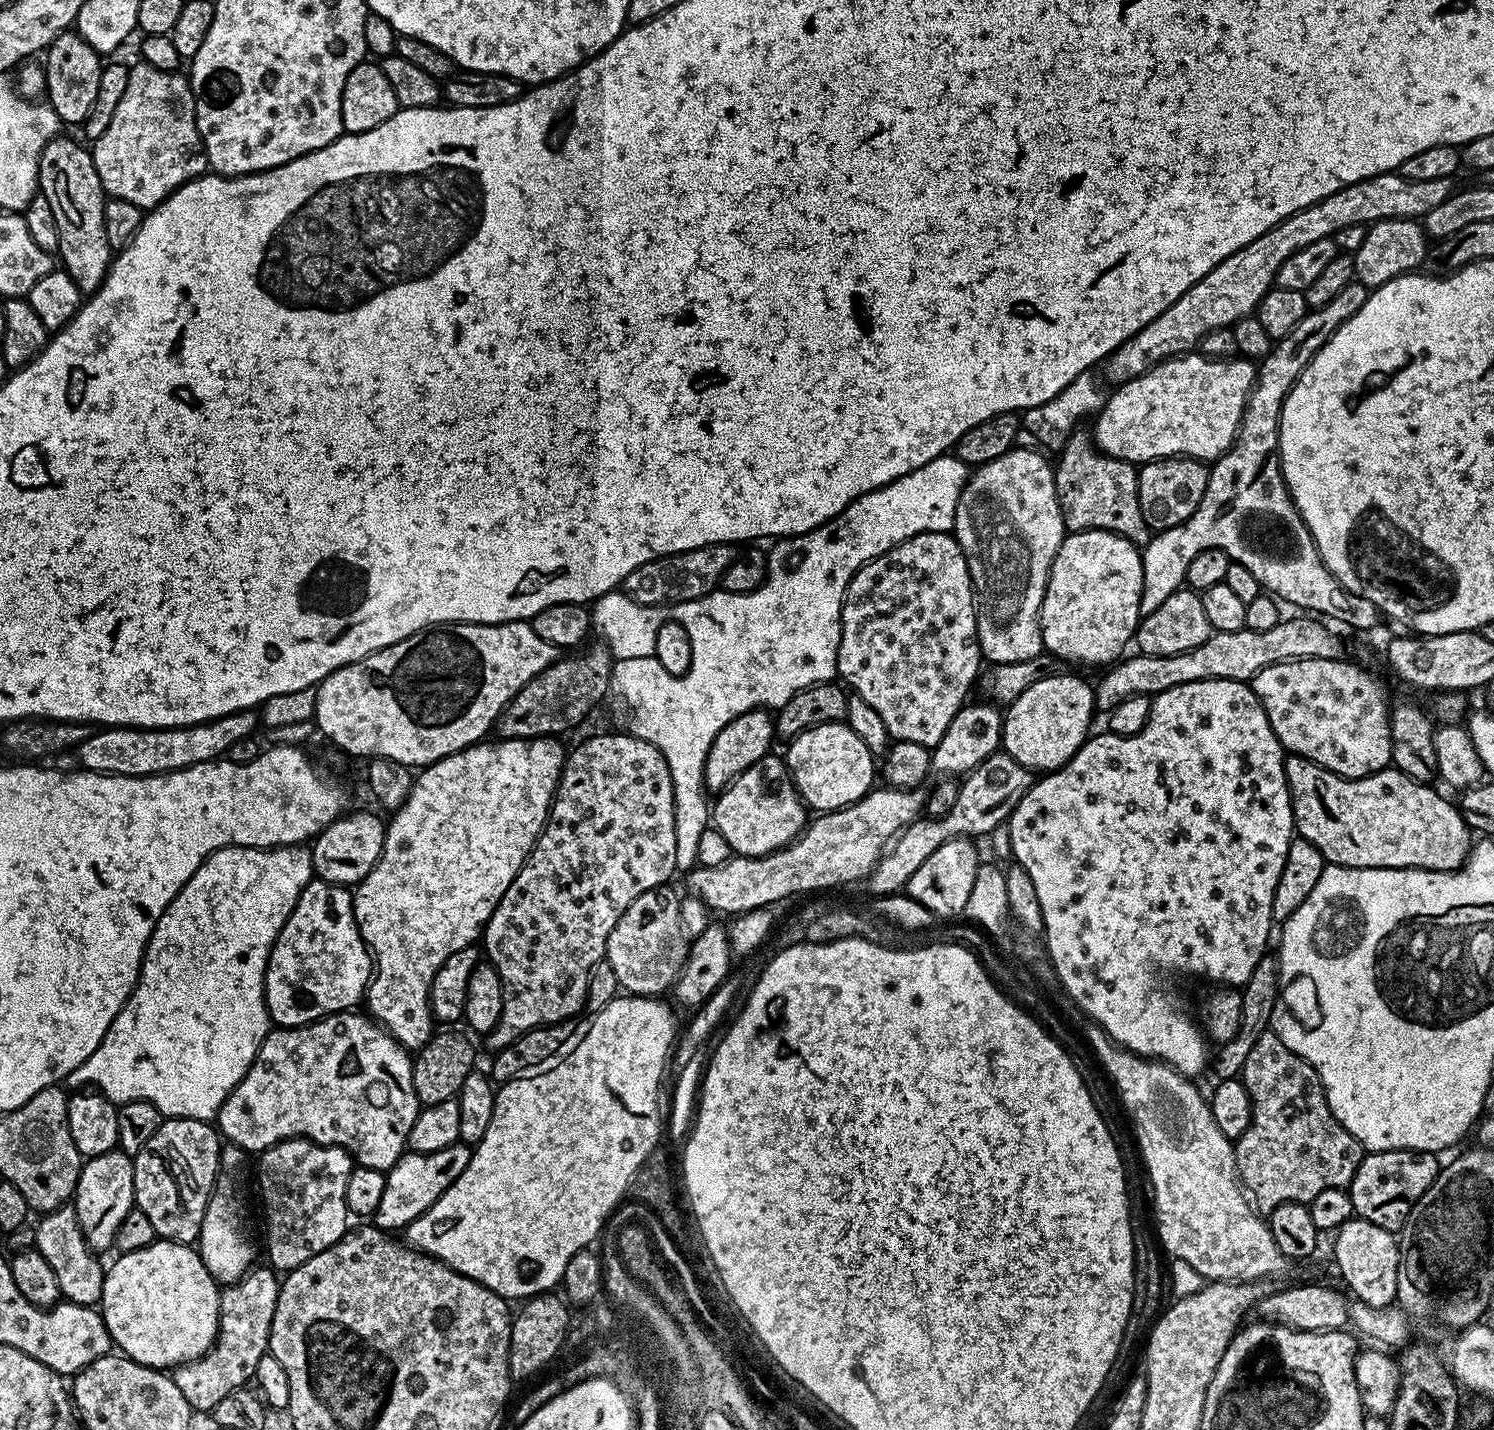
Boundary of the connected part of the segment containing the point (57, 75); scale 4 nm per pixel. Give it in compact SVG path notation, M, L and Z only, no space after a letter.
M69 30L64 32L58 38L54 38L54 42L48 47L46 59L43 61L42 67L45 74L46 100L52 105L52 108L58 114L58 118L65 125L76 124L83 125L84 119L90 114L90 110L94 106L94 98L98 98L98 78L102 67L101 53L95 52L81 36L75 31Z

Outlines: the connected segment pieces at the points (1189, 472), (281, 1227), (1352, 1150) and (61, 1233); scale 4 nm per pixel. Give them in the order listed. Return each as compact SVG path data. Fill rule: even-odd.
M1170 456L1167 460L1149 460L1138 468L1138 502L1142 506L1142 518L1146 518L1146 526L1153 533L1165 532L1190 518L1194 510L1198 510L1198 502L1206 494L1210 468L1203 460L1192 460L1189 456Z
M297 1138L295 1140L283 1140L274 1146L270 1146L266 1151L259 1153L256 1164L256 1184L260 1187L260 1200L264 1203L264 1248L268 1251L268 1260L274 1267L280 1271L280 1274L293 1272L298 1266L302 1266L302 1262L306 1262L310 1258L314 1258L314 1254L322 1254L322 1250L326 1250L330 1246L334 1246L334 1242L338 1242L349 1231L350 1213L348 1203L346 1202L346 1182L350 1182L350 1174L354 1170L354 1161L352 1155L345 1150L333 1144L316 1144L313 1140L305 1140Z
M1263 1032L1258 1042L1254 1042L1254 1050L1250 1050L1244 1063L1242 1083L1252 1103L1252 1121L1234 1142L1236 1174L1261 1213L1270 1213L1286 1202L1308 1205L1322 1190L1347 1188L1352 1183L1366 1155L1365 1148L1334 1118L1314 1066L1294 1054L1276 1032Z
M75 1207L55 1208L53 1212L43 1213L37 1220L40 1221L34 1231L34 1248L54 1270L61 1297L69 1304L99 1305L106 1268L103 1263L100 1265L96 1257L99 1255L86 1242Z

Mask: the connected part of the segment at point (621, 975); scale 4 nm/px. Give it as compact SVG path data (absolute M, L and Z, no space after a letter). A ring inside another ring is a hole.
M661 886L654 892L647 892L634 898L634 902L626 906L626 914L622 914L614 930L610 930L610 938L606 942L604 954L610 962L610 970L614 970L614 978L618 978L620 988L625 993L656 998L664 994L660 992L666 991L667 988L669 991L680 977L690 947L690 940L682 930L682 921L679 917L680 902L681 897L676 896L672 886Z

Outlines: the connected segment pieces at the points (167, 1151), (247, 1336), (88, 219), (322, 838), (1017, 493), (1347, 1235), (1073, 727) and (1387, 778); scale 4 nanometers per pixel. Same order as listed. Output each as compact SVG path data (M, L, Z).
M168 1118L134 1157L134 1204L150 1218L159 1239L189 1246L199 1241L206 1206L221 1173L221 1147L222 1137L209 1121Z
M237 1282L224 1288L228 1296L220 1294L220 1333L216 1341L220 1348L212 1345L212 1360L197 1364L192 1360L189 1364L177 1364L170 1375L174 1386L182 1393L182 1398L192 1408L193 1413L211 1413L222 1398L234 1394L234 1390L245 1387L255 1377L258 1362L269 1355L268 1339L270 1326L274 1322L274 1306L278 1306L280 1284L248 1284Z
M61 134L49 142L40 155L39 191L50 202L50 209L54 212L54 222L57 223L57 238L60 239L58 260L62 263L63 271L74 278L81 293L91 294L103 284L108 266L114 259L114 253L106 242L106 226L104 225L104 201L106 193L102 182L98 178L98 170L94 170L94 158L87 147L84 148L76 140L71 140L67 134Z
M352 812L336 817L330 826L326 826L311 841L312 871L315 879L325 880L331 884L355 886L361 884L374 870L378 858L384 849L385 821L379 820L372 812Z
M1015 447L1012 451L1002 454L998 458L994 458L994 462L986 462L985 464L979 465L969 475L966 486L958 498L954 535L962 546L962 554L966 558L966 566L970 570L972 590L976 594L976 640L980 643L981 657L989 665L1026 662L1030 658L1039 656L1044 652L1044 643L1042 642L1042 634L1040 633L1040 607L1042 606L1042 598L1046 594L1048 575L1052 569L1054 558L1064 541L1066 529L1064 519L1060 513L1060 507L1058 506L1058 498L1056 497L1056 473L1050 460L1048 464L1047 458L1040 455L1041 453L1039 451L1031 452L1030 450L1022 450L1021 448Z
M1359 1218L1348 1220L1336 1229L1334 1239L1336 1245L1332 1248L1332 1256L1344 1279L1343 1287L1349 1293L1352 1291L1361 1304L1375 1308L1389 1307L1395 1301L1398 1290L1399 1239L1393 1233L1382 1230L1382 1226L1374 1226L1374 1222Z
M1065 674L1042 678L1030 690L1022 690L1002 716L1002 748L1014 762L1032 769L1036 774L1047 774L1061 768L1089 739L1088 727L1096 697L1091 683Z
M1289 755L1284 762L1284 773L1288 779L1288 792L1292 796L1292 823L1299 839L1318 846L1318 850L1324 856L1328 864L1341 864L1347 868L1425 868L1427 872L1454 872L1457 868L1464 867L1472 851L1474 833L1464 821L1459 807L1452 804L1444 796L1435 792L1435 787L1427 784L1417 784L1406 774L1402 774L1395 766L1389 766L1373 776L1364 776L1360 780L1350 780L1343 776L1336 776L1330 770L1319 768L1301 756Z

